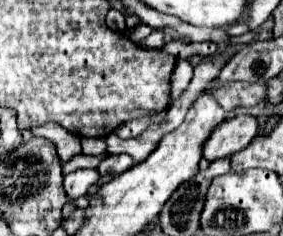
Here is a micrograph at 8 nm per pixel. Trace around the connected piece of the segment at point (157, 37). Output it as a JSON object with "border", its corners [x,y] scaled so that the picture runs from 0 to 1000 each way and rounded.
{"border":[[[541,123],[534,131],[534,148],[527,157],[512,157],[491,191],[505,191],[505,199],[519,199],[519,208],[569,208],[576,191],[583,191],[583,174],[576,174],[576,123]]]}

